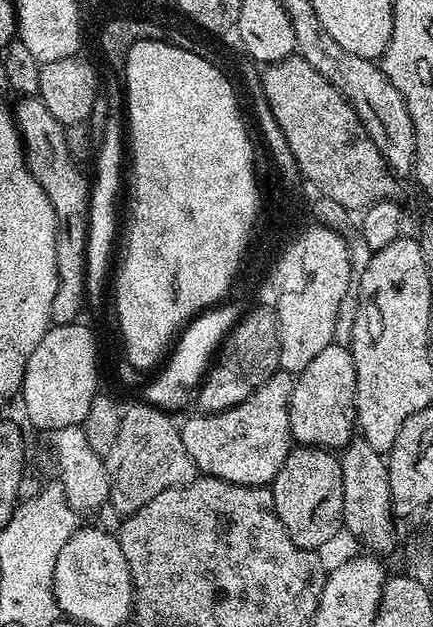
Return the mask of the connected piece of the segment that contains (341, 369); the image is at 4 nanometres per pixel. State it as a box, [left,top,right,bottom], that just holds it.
[289,342,357,450]

